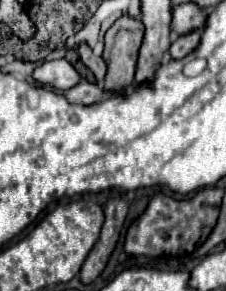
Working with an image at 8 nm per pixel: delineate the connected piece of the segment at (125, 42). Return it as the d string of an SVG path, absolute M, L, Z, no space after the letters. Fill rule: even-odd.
M120 18L110 28L110 34L106 34L104 54L102 54L106 66L110 62L110 72L106 72L104 78L106 92L116 92L116 94L126 92L126 88L132 84L142 36L144 36L142 24L130 18Z

